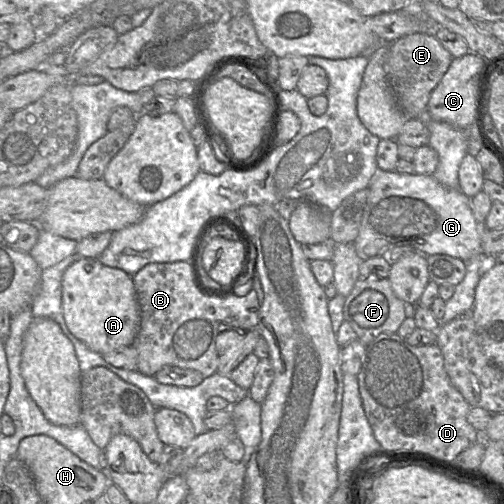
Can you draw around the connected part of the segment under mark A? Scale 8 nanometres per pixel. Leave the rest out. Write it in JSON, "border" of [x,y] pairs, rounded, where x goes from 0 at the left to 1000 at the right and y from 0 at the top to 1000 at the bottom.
{"border":[[[163,510],[137,526],[123,548],[123,613],[125,629],[137,657],[161,679],[165,679],[179,694],[196,702],[206,702],[224,696],[226,692],[240,687],[260,687],[266,681],[270,665],[278,647],[278,611],[272,595],[270,575],[262,556],[262,548],[252,544],[248,538],[216,530],[194,518],[190,512]]]}

